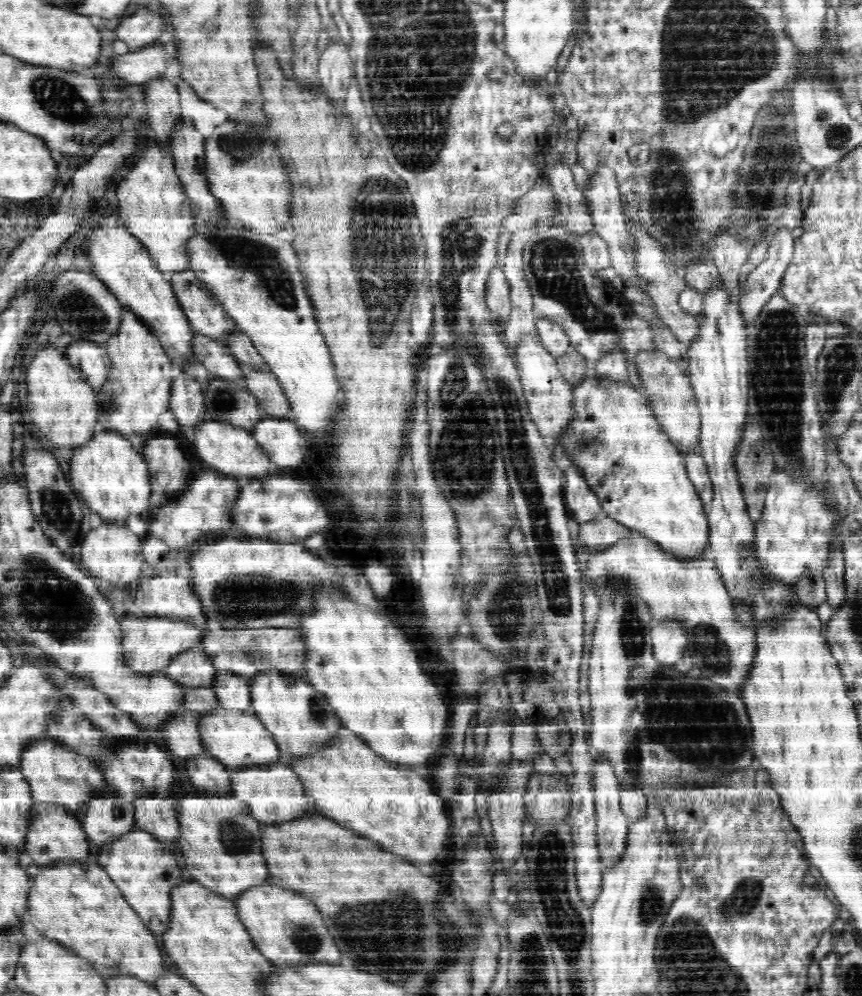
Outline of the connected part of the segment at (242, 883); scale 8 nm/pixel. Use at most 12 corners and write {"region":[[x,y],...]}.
{"region":[[231,796],[175,800],[184,879],[238,901],[268,878]]}

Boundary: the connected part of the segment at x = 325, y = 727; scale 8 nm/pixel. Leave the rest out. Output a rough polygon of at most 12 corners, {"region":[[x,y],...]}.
{"region":[[254,676],[250,711],[271,731],[278,760],[328,748],[343,728],[303,678]]}

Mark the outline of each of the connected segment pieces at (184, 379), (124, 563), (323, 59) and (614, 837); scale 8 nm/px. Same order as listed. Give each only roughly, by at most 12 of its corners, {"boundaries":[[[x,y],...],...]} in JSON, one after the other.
{"boundaries":[[[180,374],[169,410],[180,425],[205,420],[202,386]],[[127,526],[89,530],[80,560],[98,581],[140,578],[143,540]],[[329,44],[320,57],[324,94],[345,99],[352,80],[348,46]],[[604,758],[593,767],[602,867],[620,859],[629,820],[621,785]]]}

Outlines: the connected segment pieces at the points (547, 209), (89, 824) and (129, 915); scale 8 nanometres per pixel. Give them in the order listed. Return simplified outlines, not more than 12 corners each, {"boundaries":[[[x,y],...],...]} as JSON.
{"boundaries":[[[541,176],[519,198],[501,232],[535,228],[557,213],[552,185]],[[115,794],[80,812],[94,846],[134,832],[133,802]],[[98,864],[42,868],[38,932],[104,978],[163,976],[157,936]]]}

